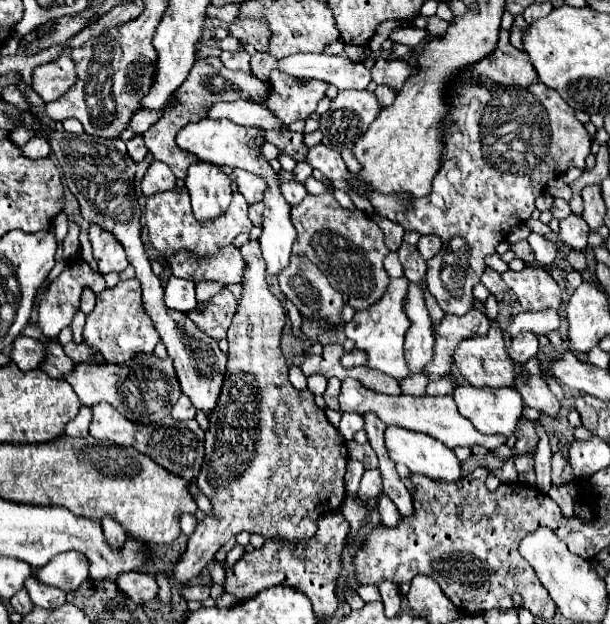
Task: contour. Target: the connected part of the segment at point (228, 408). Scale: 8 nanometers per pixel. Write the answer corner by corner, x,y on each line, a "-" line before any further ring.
248,240
240,248
248,262
248,274
244,276
244,292
232,326
228,328
228,364
216,408
208,416
206,430
206,456
196,476
196,486
212,502
212,516
198,522
194,534
188,538
188,548
180,562
174,566
174,580
188,584
196,578
204,566
208,566
222,544
240,532
260,534
266,540
276,538
296,546
316,534
318,518
340,510
346,488
344,474
350,460
344,436
328,422
322,408
314,404
314,396
308,390
296,390
288,380
286,358
280,350
280,334
286,324
286,312
278,298
266,284
266,262
260,252
258,240

